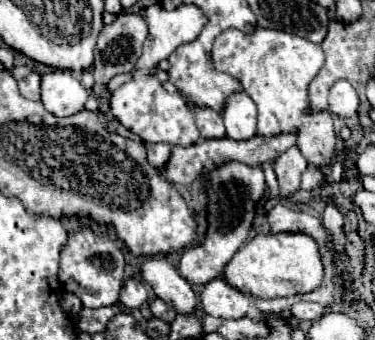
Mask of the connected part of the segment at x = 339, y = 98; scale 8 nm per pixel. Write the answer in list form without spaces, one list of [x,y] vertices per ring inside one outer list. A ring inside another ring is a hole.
[[[339,79],[333,83],[331,91],[329,91],[329,111],[339,115],[339,117],[351,117],[353,113],[357,113],[357,93],[351,87],[349,81]]]

